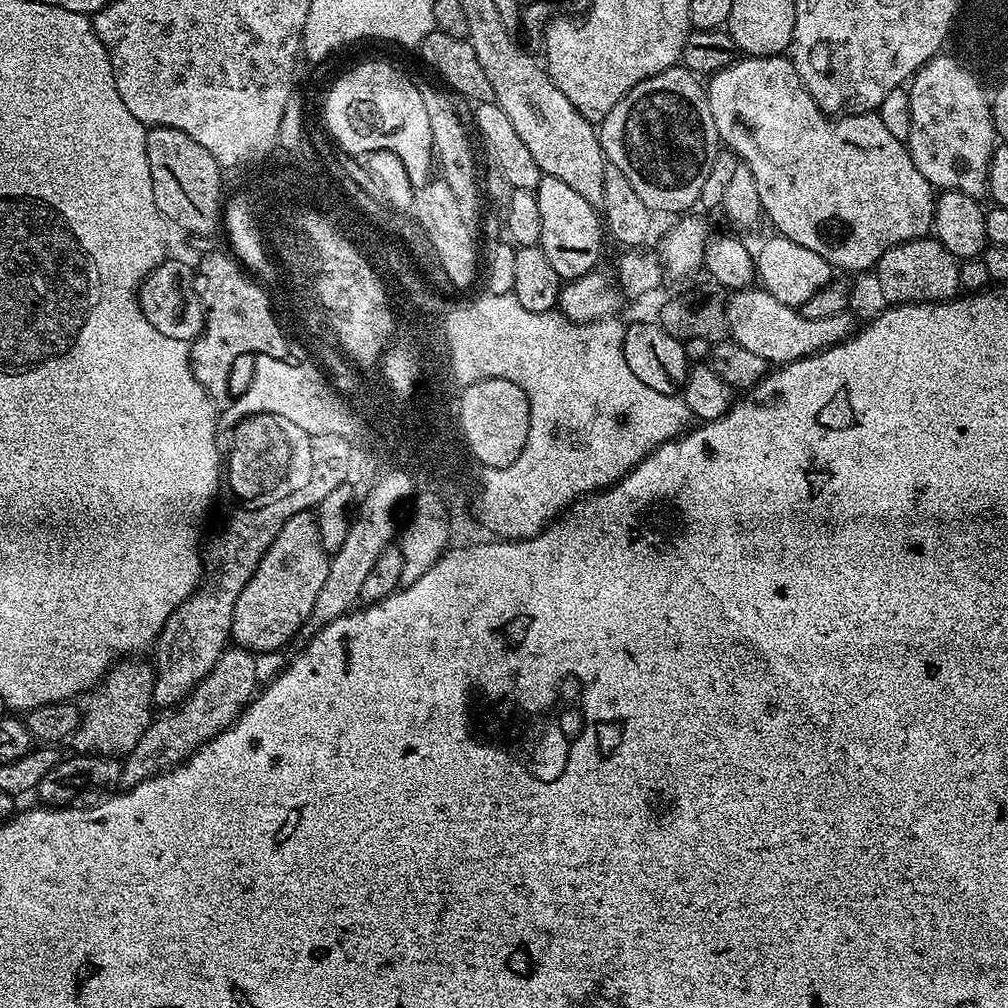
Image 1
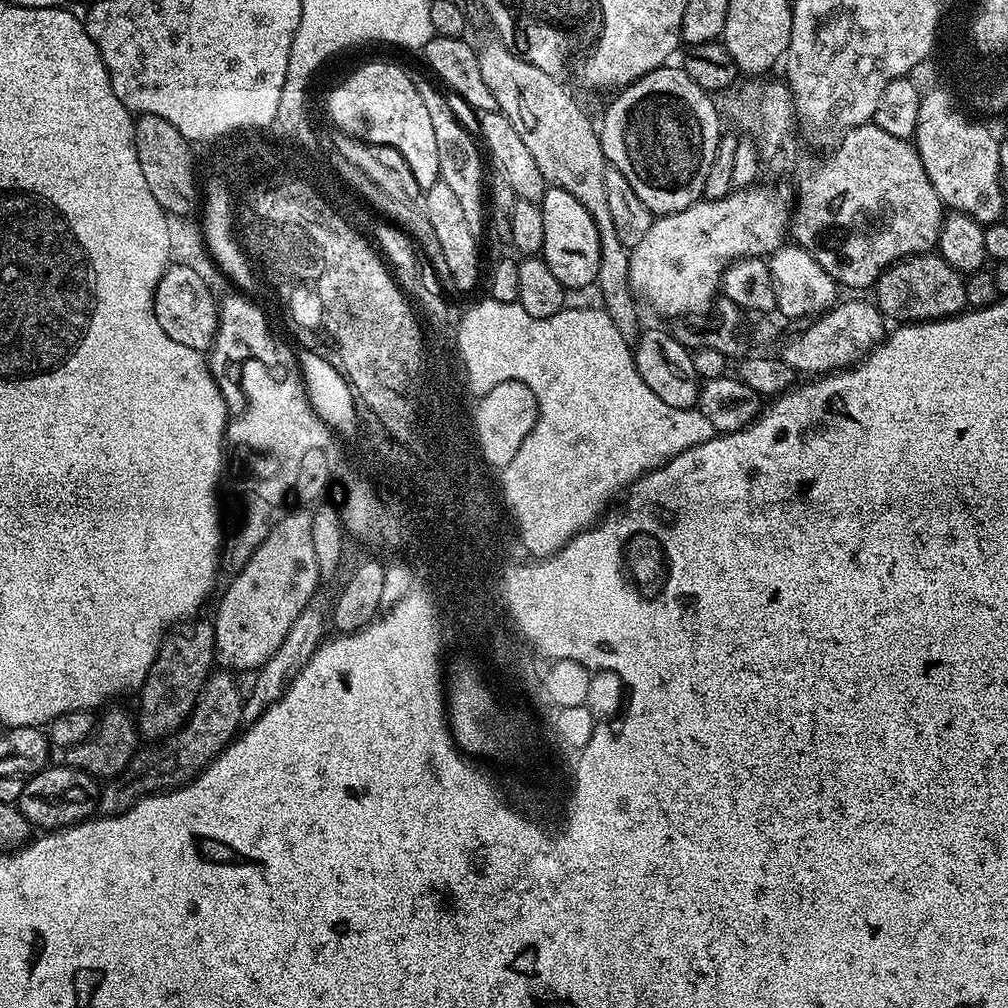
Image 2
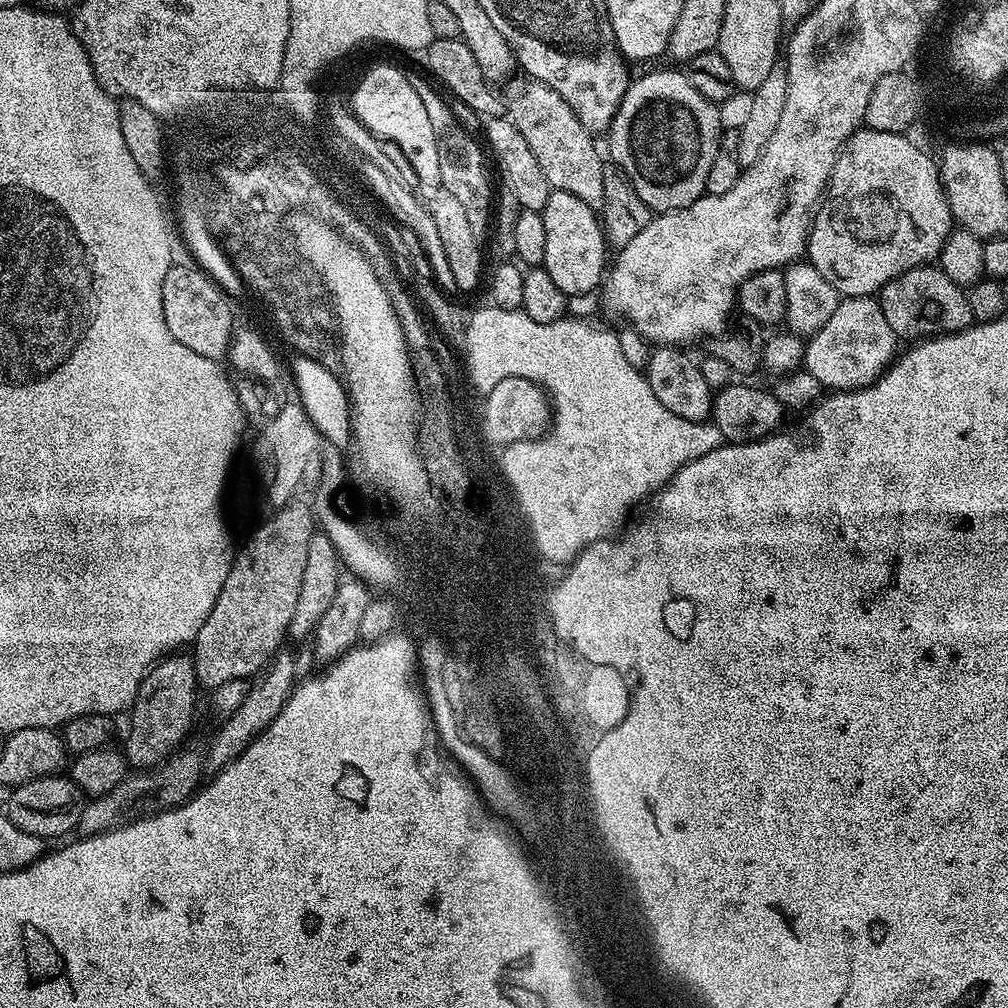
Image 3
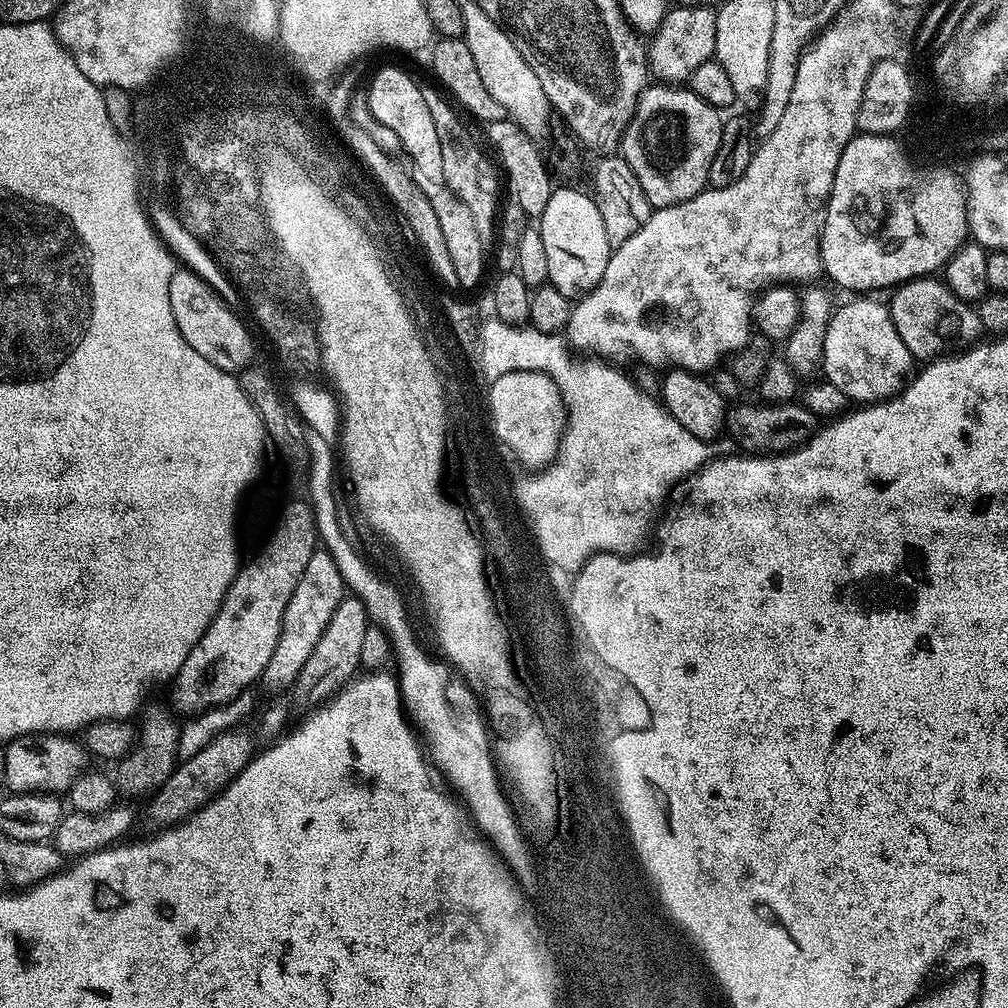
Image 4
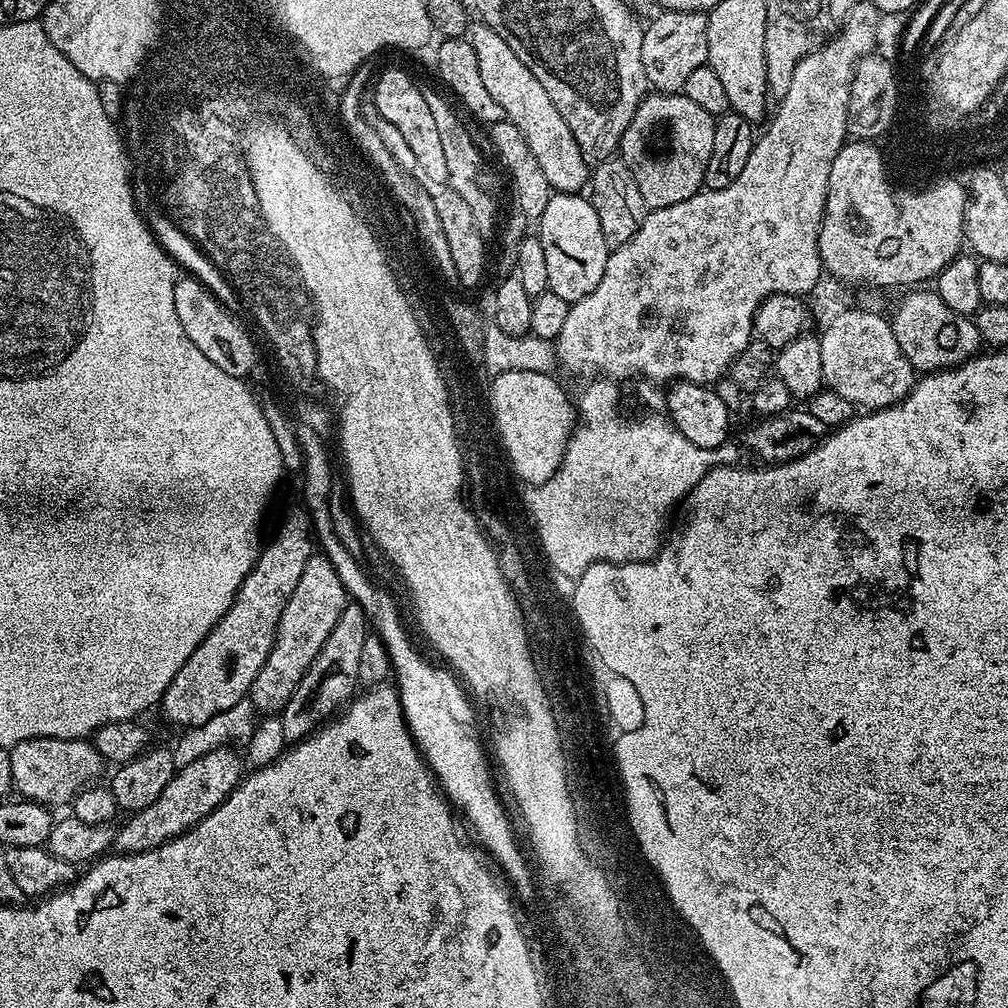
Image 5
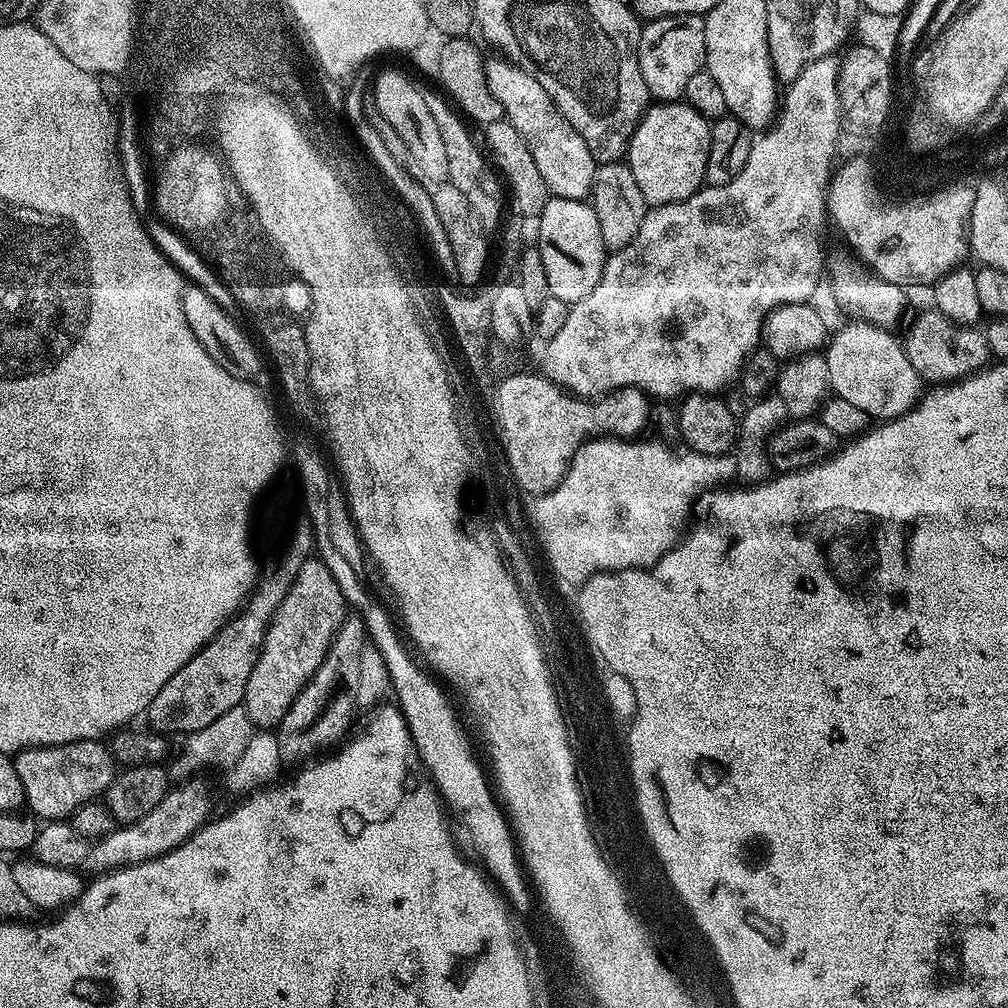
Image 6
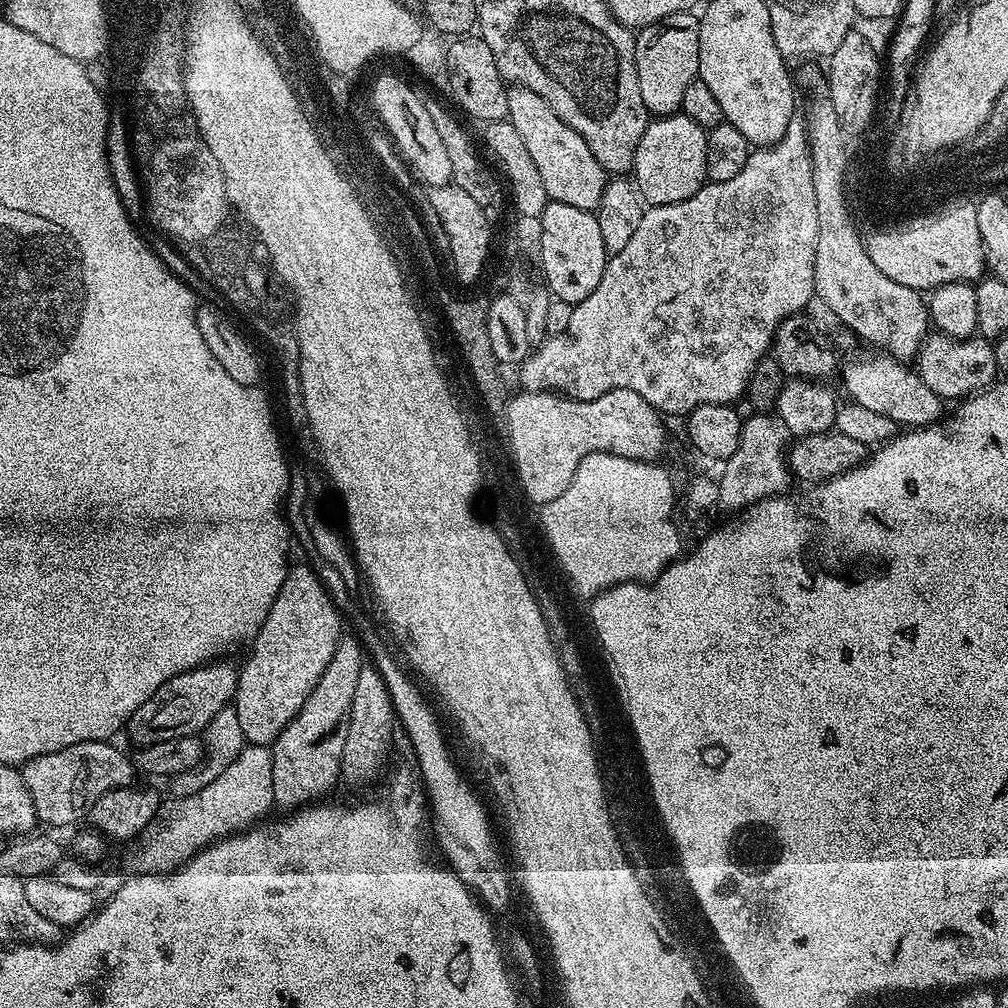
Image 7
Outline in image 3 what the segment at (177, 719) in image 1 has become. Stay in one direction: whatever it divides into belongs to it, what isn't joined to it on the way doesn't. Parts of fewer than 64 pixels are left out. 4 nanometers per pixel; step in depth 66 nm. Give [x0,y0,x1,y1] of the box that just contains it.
[79,751,202,836]

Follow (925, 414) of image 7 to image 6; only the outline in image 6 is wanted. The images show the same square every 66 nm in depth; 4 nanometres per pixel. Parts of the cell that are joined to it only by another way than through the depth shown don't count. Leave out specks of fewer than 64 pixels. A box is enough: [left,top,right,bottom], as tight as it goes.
[826,320,922,422]

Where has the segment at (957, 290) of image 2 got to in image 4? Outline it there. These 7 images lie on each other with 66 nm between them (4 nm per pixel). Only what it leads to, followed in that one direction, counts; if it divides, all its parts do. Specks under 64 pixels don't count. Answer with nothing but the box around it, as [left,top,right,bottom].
[887,276,982,361]

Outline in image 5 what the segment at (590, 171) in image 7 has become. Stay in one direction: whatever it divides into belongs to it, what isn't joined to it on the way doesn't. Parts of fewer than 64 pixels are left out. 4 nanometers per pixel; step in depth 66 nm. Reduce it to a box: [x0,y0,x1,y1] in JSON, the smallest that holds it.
[466,23,590,193]

